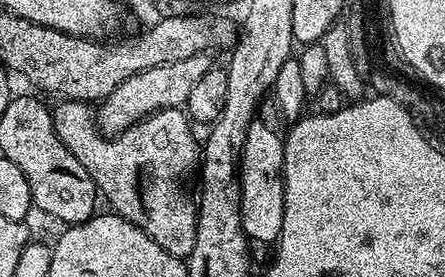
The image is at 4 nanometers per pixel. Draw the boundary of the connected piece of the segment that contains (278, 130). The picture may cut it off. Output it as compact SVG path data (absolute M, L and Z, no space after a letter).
M274 103L260 105L246 133L240 158L240 201L243 233L250 241L276 243L286 218L286 183L283 175L285 128Z

